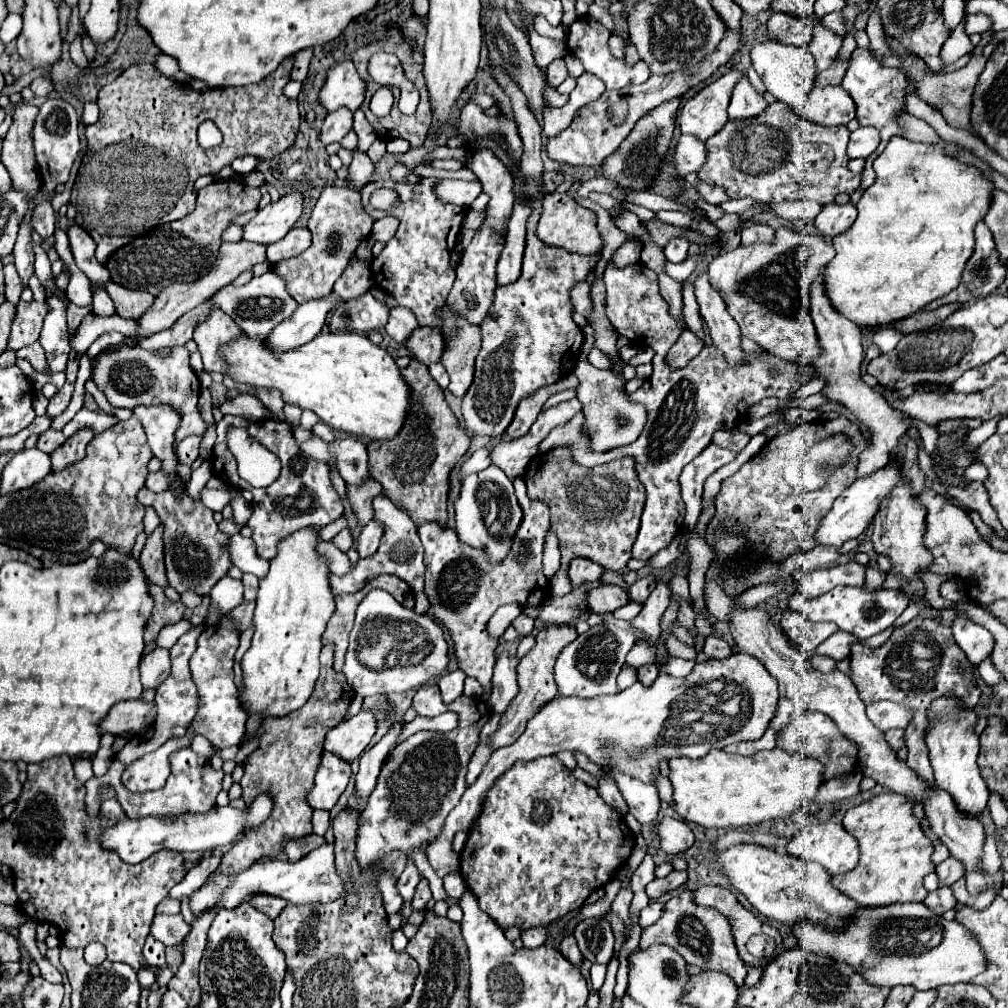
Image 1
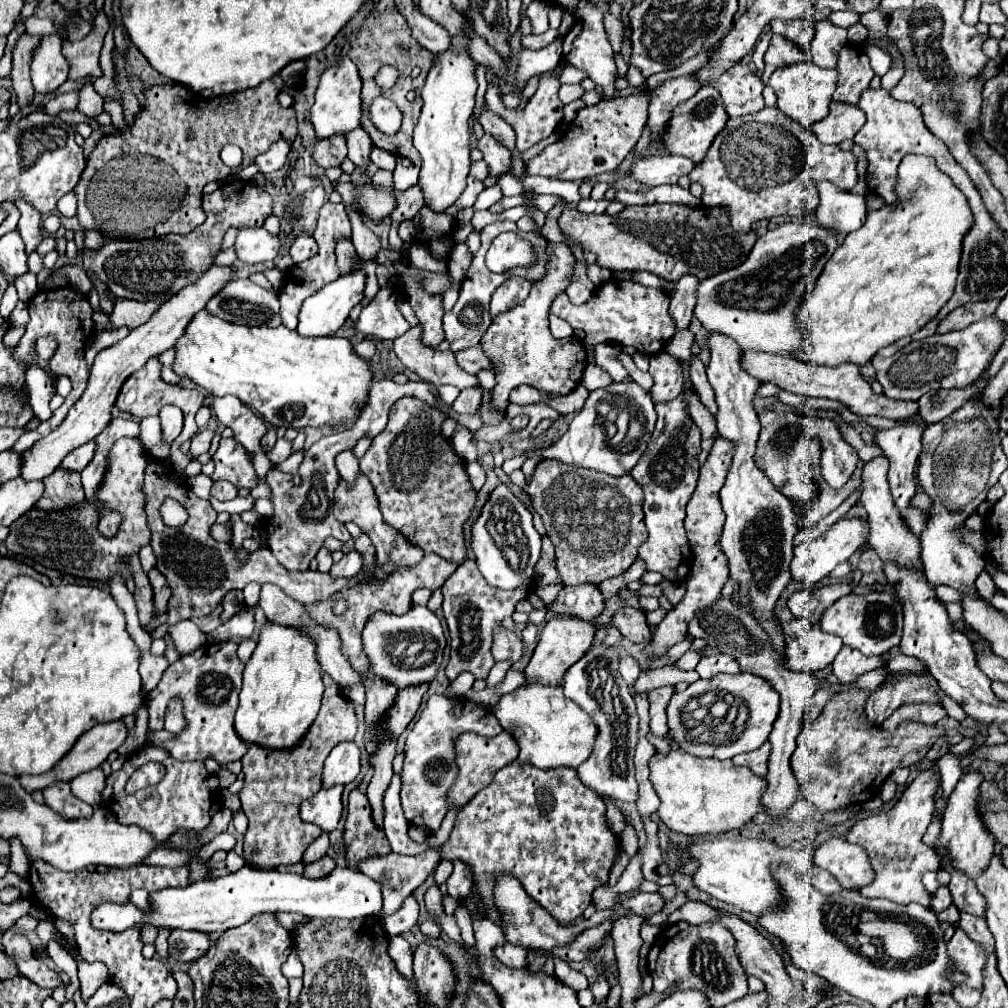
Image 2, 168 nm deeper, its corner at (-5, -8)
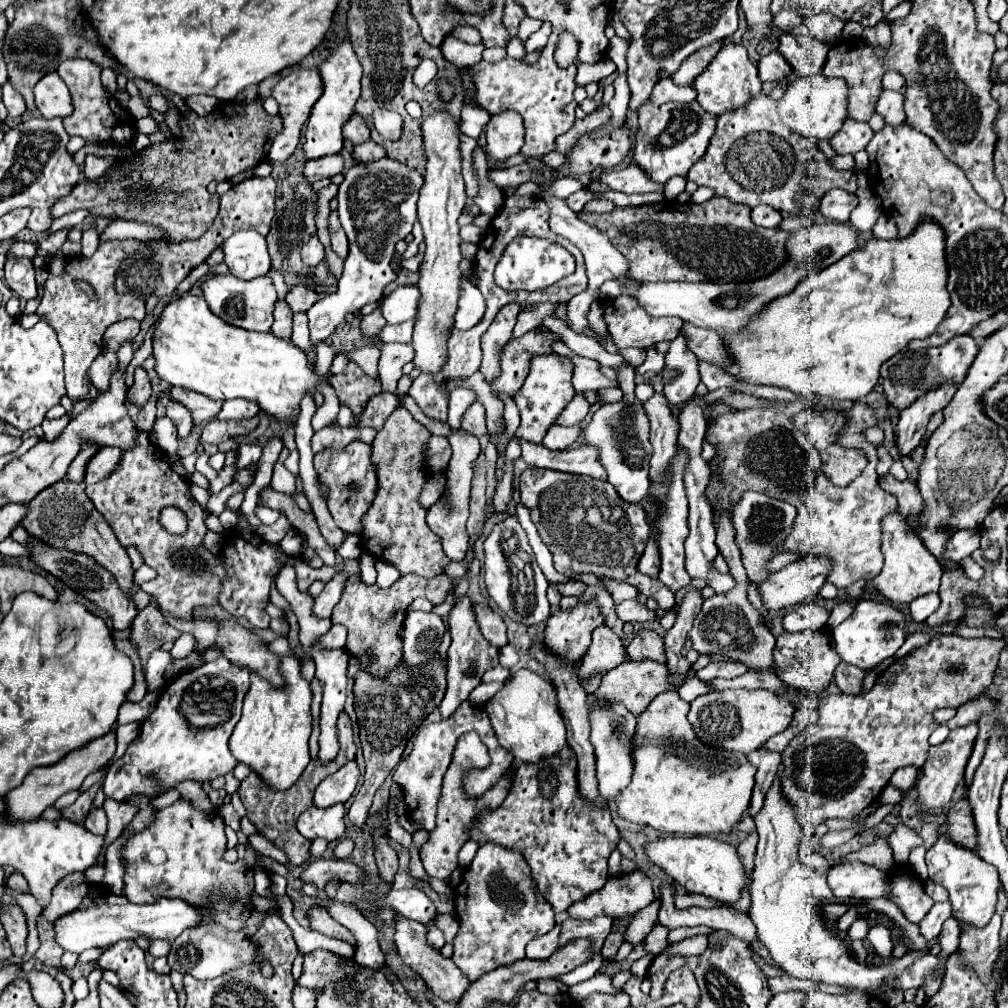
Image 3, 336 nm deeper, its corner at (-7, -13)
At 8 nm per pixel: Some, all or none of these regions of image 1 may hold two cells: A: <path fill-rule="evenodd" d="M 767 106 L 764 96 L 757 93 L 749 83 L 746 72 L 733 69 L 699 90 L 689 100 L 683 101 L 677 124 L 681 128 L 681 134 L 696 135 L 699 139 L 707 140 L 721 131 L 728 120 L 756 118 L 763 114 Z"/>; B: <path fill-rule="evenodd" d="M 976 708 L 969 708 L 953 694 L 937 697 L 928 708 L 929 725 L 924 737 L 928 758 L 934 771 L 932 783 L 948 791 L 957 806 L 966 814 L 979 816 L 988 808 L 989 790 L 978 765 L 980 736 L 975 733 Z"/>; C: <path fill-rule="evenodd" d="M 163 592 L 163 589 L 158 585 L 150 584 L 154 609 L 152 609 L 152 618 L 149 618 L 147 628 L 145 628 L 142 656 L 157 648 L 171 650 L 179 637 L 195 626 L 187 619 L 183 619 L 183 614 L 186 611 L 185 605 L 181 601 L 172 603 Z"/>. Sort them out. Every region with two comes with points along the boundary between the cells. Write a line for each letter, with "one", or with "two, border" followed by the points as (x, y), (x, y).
A: two, border (745, 76), (735, 85), (730, 94), (727, 105), (728, 119)
B: one
C: two, border (182, 619), (172, 624), (167, 624), (158, 633), (156, 636), (157, 647)

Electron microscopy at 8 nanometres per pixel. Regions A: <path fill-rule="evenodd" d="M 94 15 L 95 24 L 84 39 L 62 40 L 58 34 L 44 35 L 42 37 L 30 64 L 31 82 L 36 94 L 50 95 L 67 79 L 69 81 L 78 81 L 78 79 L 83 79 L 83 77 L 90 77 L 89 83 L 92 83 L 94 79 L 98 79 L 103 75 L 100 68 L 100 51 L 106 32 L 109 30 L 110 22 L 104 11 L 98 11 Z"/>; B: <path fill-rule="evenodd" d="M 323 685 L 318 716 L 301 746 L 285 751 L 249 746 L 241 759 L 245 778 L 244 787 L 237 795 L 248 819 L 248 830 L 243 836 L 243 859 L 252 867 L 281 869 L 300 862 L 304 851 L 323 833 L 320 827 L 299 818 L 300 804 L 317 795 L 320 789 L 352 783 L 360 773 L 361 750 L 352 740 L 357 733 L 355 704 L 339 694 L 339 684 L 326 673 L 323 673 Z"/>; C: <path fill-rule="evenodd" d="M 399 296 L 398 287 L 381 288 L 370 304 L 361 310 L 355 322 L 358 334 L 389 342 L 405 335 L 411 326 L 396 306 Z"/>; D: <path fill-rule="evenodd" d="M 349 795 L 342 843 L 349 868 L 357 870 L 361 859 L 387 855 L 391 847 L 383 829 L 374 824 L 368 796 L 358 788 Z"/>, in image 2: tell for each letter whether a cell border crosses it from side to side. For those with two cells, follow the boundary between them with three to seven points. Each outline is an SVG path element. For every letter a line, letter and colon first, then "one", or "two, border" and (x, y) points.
A: two, border (63, 40), (61, 42), (61, 55), (68, 67), (67, 78)
B: two, border (352, 741), (340, 742), (325, 757), (320, 777), (323, 788)
C: one
D: one

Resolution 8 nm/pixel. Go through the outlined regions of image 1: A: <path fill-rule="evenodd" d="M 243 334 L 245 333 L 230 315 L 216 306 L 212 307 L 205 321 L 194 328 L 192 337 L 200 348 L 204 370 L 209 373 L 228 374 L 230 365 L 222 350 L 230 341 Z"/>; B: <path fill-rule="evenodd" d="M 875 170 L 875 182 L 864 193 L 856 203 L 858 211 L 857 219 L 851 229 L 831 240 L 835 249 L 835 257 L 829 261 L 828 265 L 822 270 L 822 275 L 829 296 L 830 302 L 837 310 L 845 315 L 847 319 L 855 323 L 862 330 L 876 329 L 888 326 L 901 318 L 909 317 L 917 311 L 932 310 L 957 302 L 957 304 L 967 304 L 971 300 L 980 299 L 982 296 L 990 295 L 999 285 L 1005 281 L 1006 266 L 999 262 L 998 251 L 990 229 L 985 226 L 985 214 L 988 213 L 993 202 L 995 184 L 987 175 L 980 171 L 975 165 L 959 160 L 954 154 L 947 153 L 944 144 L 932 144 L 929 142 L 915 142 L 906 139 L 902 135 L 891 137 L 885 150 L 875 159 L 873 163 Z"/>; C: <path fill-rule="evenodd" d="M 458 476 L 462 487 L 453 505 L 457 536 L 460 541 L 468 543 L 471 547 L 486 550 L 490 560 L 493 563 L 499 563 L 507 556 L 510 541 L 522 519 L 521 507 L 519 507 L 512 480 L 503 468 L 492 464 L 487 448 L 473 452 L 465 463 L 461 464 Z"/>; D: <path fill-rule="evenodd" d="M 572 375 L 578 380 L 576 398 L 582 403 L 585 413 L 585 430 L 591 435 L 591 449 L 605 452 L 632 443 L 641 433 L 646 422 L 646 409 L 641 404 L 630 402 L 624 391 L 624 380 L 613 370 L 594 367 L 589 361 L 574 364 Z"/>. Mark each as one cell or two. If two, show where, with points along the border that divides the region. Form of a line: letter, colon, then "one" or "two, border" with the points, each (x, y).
A: one
B: two, border (982, 222), (974, 227), (973, 251), (964, 265), (960, 283), (925, 308)
C: two, border (491, 464), (477, 472), (471, 472), (461, 481)
D: one

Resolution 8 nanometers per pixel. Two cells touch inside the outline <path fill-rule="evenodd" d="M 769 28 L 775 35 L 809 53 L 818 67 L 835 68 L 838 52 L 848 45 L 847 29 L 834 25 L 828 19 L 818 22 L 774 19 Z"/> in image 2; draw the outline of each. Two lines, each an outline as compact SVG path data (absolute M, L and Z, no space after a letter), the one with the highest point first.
M774 19L769 23L769 28L775 35L794 43L795 46L809 54L814 40L814 27L815 22L801 19Z
M830 20L815 22L814 40L810 50L811 60L818 67L835 68L838 52L847 42L847 29L834 25Z

